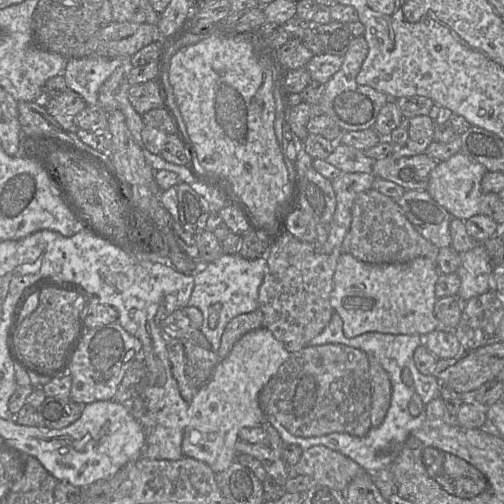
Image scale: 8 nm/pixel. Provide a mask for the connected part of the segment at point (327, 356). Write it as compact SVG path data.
M341 344L304 347L290 353L262 388L258 401L265 416L274 417L294 436L311 438L347 433L363 437L372 428L368 356Z

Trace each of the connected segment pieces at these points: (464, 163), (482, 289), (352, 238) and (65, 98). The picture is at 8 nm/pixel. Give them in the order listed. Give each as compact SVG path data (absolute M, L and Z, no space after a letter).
M458 152L449 159L439 162L431 171L426 191L453 218L467 220L479 214L479 207L483 192L481 180L487 172L486 168L469 158L462 152Z
M483 244L471 250L459 253L460 265L456 271L460 277L457 295L467 301L492 289L492 263Z
M369 189L360 193L353 203L350 229L341 250L371 264L405 263L417 257L426 257L436 263L439 248L416 230L395 200Z
M67 90L53 98L43 98L47 112L56 120L59 126L69 132L76 133L78 127L75 117L87 106L83 98L72 90Z

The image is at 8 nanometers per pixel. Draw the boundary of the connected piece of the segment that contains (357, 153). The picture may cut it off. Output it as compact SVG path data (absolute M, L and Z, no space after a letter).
M336 142L333 152L325 159L326 162L342 171L342 173L372 174L374 162L364 151L352 146Z

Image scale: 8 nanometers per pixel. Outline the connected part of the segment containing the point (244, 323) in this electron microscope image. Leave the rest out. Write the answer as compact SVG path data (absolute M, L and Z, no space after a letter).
M257 308L253 312L236 316L226 325L221 344L217 351L219 360L223 360L231 351L233 345L247 332L263 327L263 314Z

